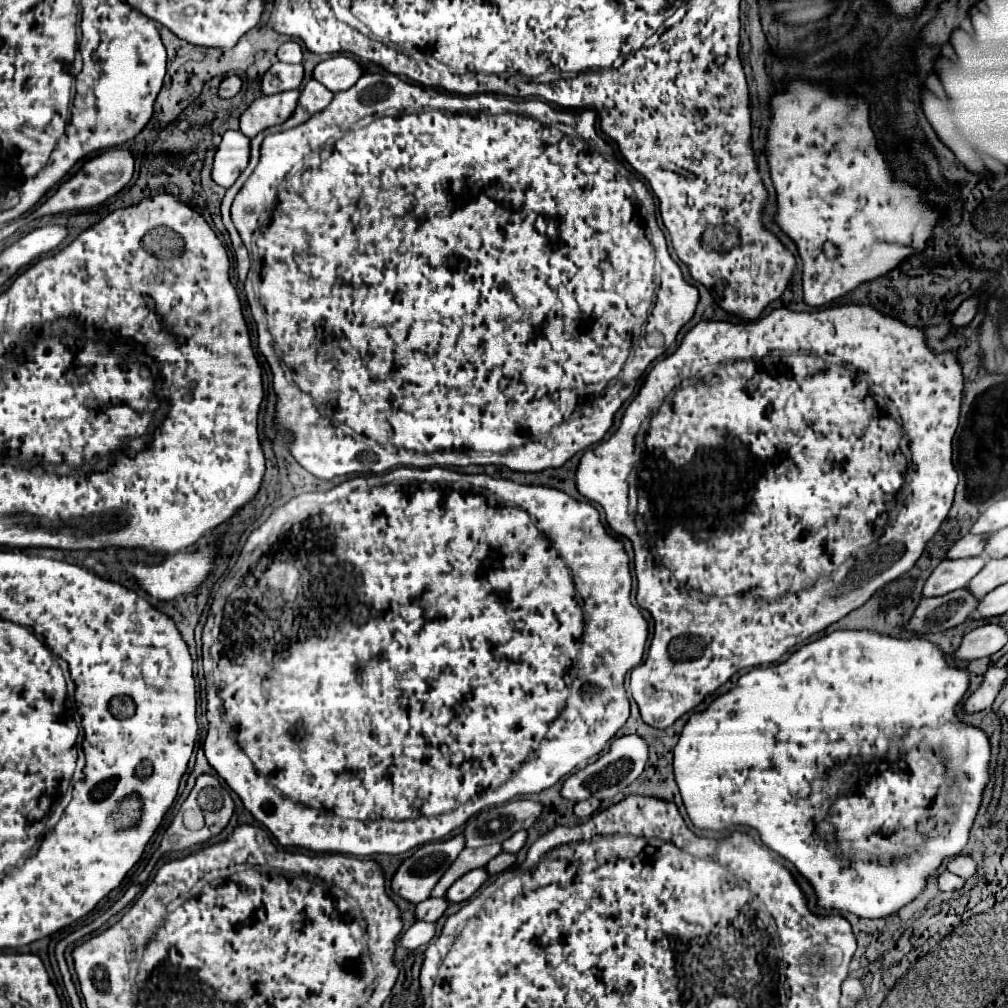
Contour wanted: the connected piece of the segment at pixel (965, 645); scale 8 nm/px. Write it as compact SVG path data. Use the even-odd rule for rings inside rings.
M985 624L963 636L957 650L951 654L957 662L971 662L1001 650L1007 642L1007 632L999 624Z

